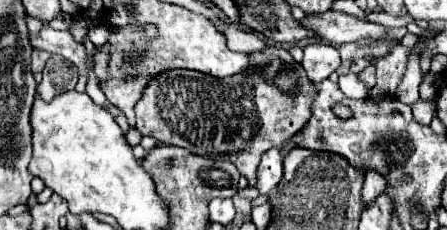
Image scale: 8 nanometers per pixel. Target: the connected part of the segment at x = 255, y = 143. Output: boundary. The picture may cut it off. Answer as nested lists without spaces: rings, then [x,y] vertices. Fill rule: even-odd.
[[[268,47],[266,53],[252,53],[252,69],[248,73],[238,73],[236,77],[218,79],[200,71],[190,69],[170,69],[158,73],[144,87],[140,101],[136,103],[136,129],[142,135],[152,135],[160,145],[178,145],[190,153],[204,157],[222,157],[238,167],[242,175],[248,177],[250,185],[254,181],[256,165],[260,163],[262,153],[270,147],[288,141],[292,135],[300,133],[312,115],[312,103],[318,91],[308,79],[304,67],[292,59],[286,49]]]

